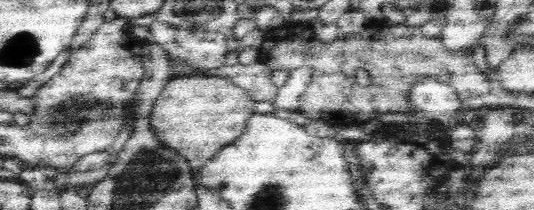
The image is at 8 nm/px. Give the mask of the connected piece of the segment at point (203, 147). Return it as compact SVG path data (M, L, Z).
M208 74L174 78L164 86L154 104L152 128L162 142L186 156L192 168L200 168L220 148L244 132L248 120L256 114L256 103L248 90L240 88L229 78Z

